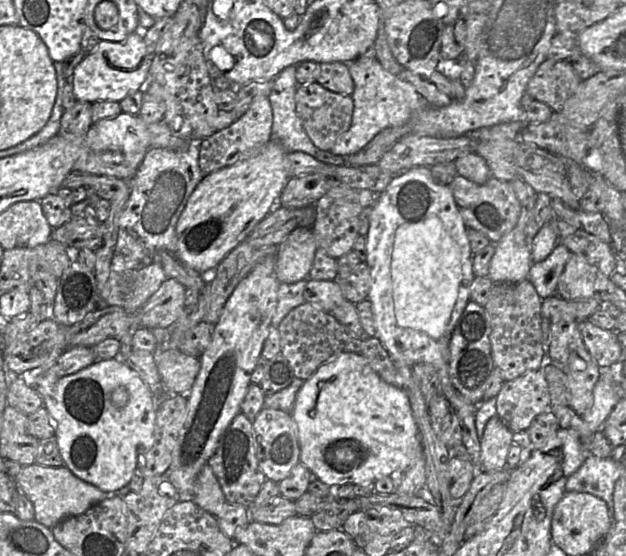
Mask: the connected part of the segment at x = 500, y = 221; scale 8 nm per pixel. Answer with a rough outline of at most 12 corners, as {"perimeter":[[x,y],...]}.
{"perimeter":[[511,182],[448,186],[466,227],[498,242],[522,205]]}

